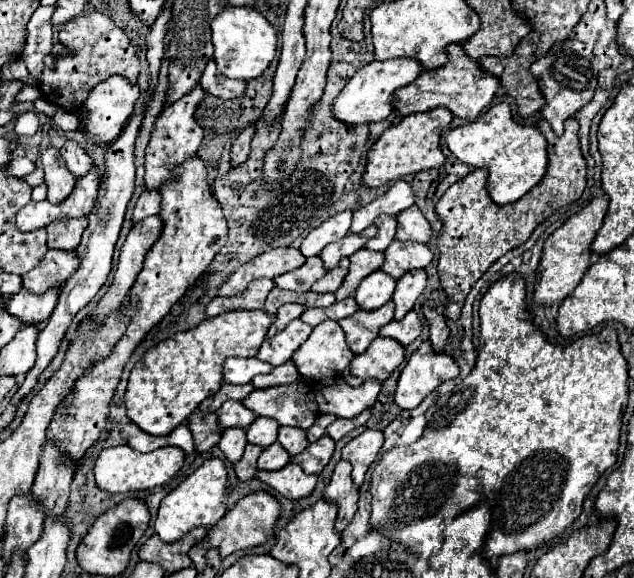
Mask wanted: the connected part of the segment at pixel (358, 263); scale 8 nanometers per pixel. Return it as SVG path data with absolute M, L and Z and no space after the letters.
M358 250L358 254L350 256L350 272L344 278L340 290L336 292L336 300L348 298L356 292L358 284L362 278L366 278L368 274L372 274L374 270L378 270L384 262L384 254L378 252L370 252L370 250Z

